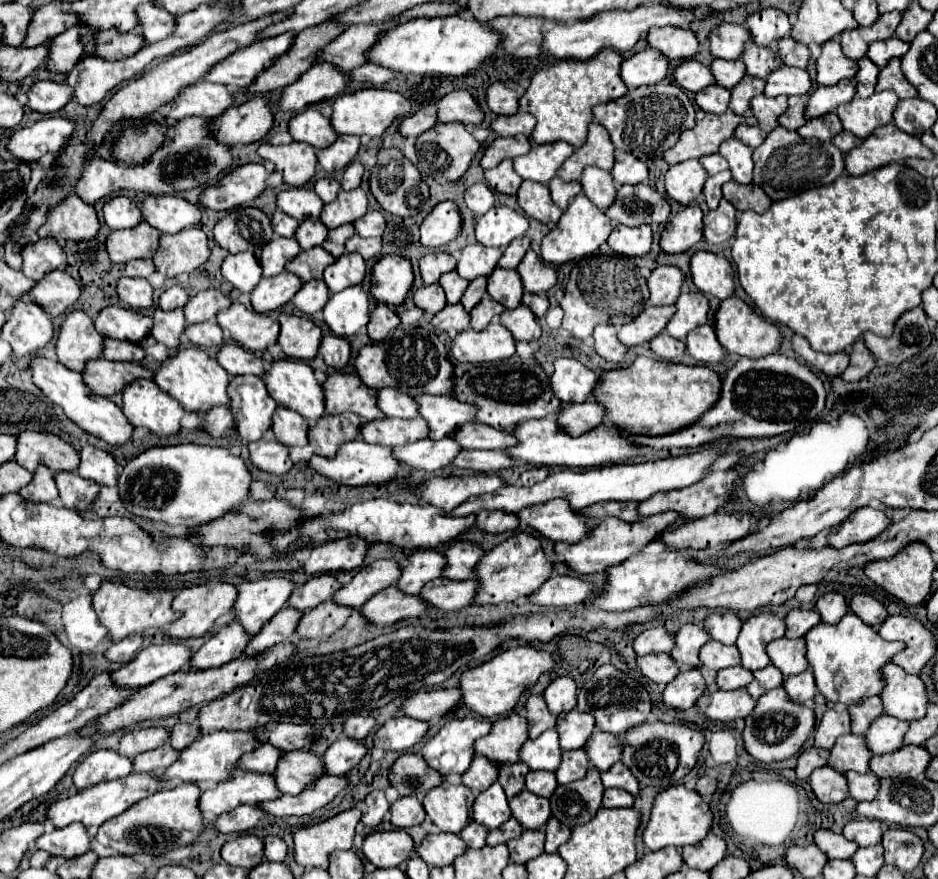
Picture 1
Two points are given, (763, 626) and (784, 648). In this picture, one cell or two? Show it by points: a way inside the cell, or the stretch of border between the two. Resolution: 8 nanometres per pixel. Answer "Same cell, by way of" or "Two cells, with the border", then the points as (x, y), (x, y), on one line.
Two cells, with the border (771, 663), (770, 657), (768, 656), (765, 647), (767, 647), (767, 645), (770, 642), (772, 642), (772, 640), (777, 640), (785, 637)

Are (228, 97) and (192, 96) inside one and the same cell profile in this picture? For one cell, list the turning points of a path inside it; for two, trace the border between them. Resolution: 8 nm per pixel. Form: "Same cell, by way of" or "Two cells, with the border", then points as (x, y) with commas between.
Same cell, by way of (224, 101)

